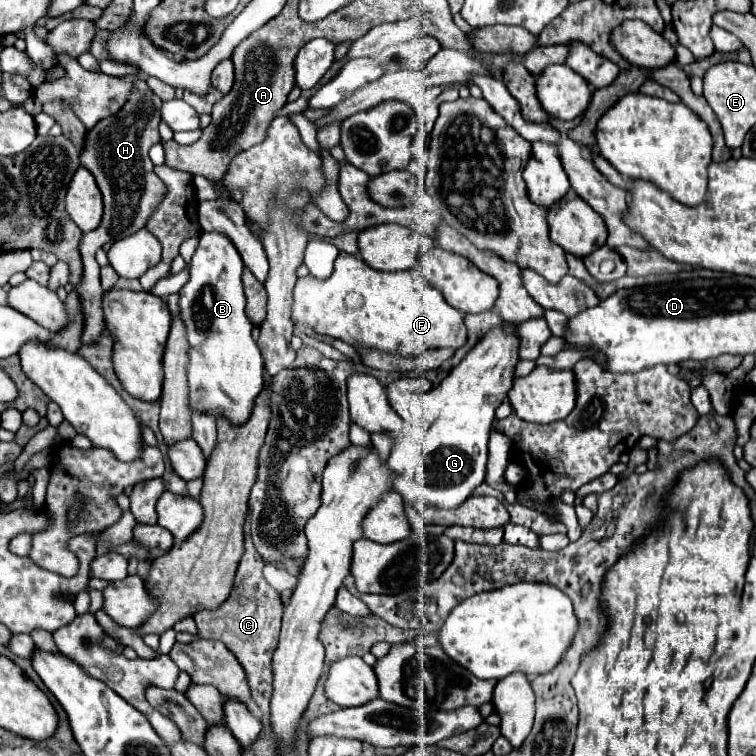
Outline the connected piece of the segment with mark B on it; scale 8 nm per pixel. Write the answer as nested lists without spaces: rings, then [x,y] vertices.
[[[203,232],[199,238],[199,246],[193,254],[189,266],[191,278],[179,292],[179,308],[181,318],[187,328],[187,340],[191,346],[189,352],[189,398],[191,408],[207,410],[213,416],[225,416],[233,424],[243,424],[253,408],[255,396],[263,388],[263,358],[259,346],[251,338],[251,320],[245,314],[245,292],[243,292],[243,262],[233,242],[217,232]]]

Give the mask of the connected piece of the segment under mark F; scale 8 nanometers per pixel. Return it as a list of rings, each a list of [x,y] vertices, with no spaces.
[[[341,252],[329,278],[299,278],[293,290],[293,324],[311,326],[317,334],[329,334],[351,346],[371,346],[401,356],[417,356],[429,348],[459,348],[467,330],[463,314],[451,308],[439,290],[411,270],[377,272],[363,258]]]

